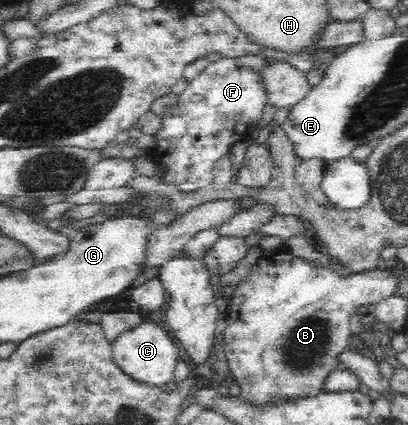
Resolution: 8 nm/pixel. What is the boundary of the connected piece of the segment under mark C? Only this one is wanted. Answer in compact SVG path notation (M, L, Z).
M142 321L139 326L123 332L112 343L113 359L123 372L138 382L163 388L167 386L167 383L175 380L175 367L183 355L181 349L177 348L173 341L172 335L163 323Z

